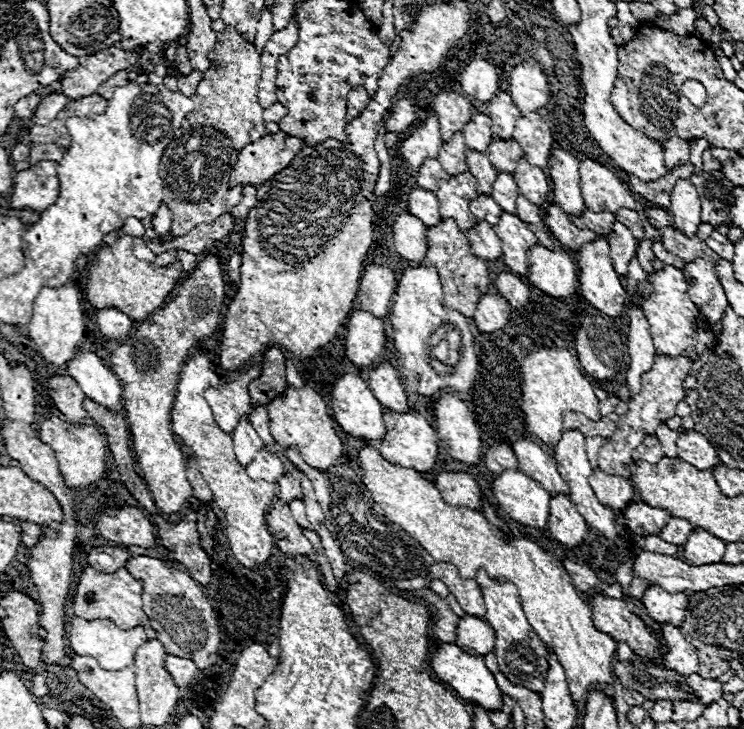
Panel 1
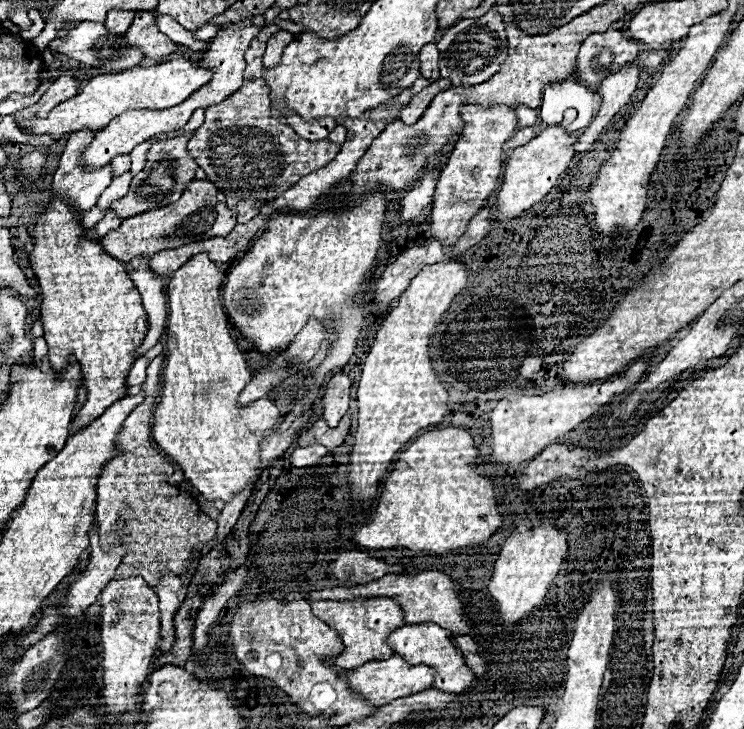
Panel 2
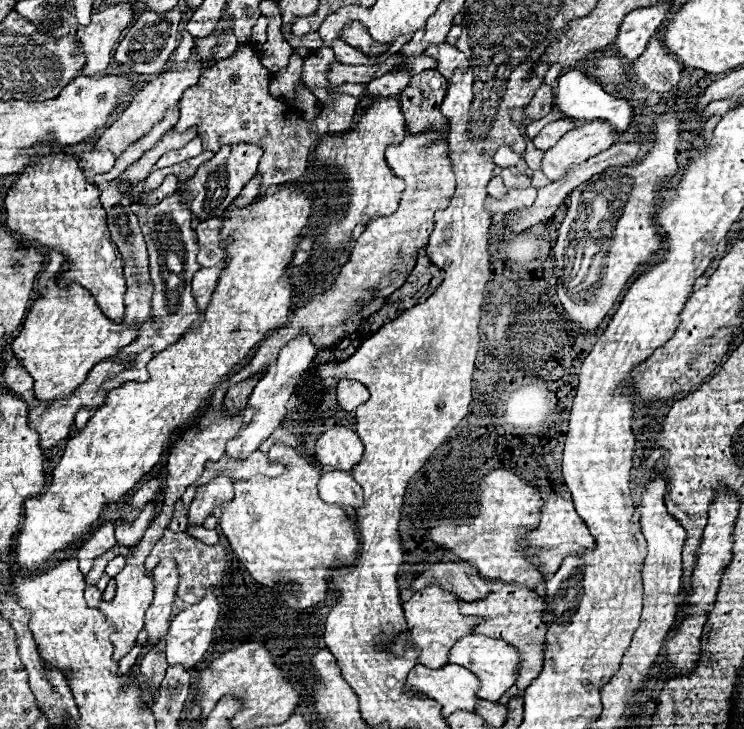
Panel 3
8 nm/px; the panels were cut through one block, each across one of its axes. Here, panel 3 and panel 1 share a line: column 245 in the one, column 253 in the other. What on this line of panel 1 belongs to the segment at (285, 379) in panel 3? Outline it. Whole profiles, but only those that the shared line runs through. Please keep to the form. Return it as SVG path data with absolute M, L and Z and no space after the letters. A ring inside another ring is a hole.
M240 420L238 428L232 434L232 440L234 440L234 452L236 452L242 468L246 468L250 464L250 460L264 448L264 442L258 438L256 430L246 420Z

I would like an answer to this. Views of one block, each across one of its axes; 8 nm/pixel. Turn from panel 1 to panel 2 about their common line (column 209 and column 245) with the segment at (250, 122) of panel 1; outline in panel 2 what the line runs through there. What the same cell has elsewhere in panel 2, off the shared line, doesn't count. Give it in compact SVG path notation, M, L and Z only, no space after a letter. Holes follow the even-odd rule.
M266 24L260 30L260 36L252 40L252 46L248 48L246 56L248 68L244 72L244 86L234 96L228 96L220 104L206 108L204 124L188 142L188 150L192 152L192 156L196 156L198 166L206 172L208 180L214 182L220 192L224 192L228 208L236 212L236 218L242 224L258 216L264 204L268 204L272 198L282 196L300 178L332 162L340 150L340 146L332 144L330 140L302 140L290 126L280 124L278 120L272 120L268 116L270 100L268 86L262 78L262 56L266 50L266 42L276 30L278 26Z

